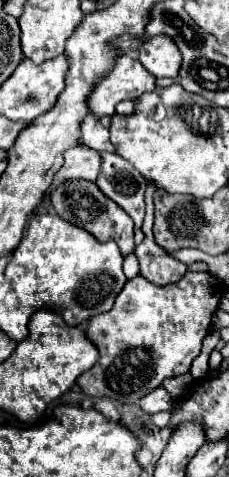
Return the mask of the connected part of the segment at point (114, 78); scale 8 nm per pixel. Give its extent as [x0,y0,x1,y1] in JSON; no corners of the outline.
[88,54,156,118]

